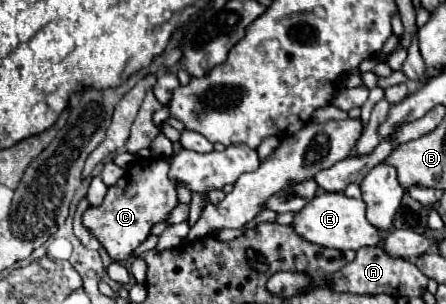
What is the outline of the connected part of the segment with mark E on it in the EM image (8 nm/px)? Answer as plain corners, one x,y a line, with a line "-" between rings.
326,192
316,196
306,208
300,210
292,226
304,240
336,250
358,250
364,246
376,246
380,242
380,230
366,222
366,202
360,198
348,198
342,192

